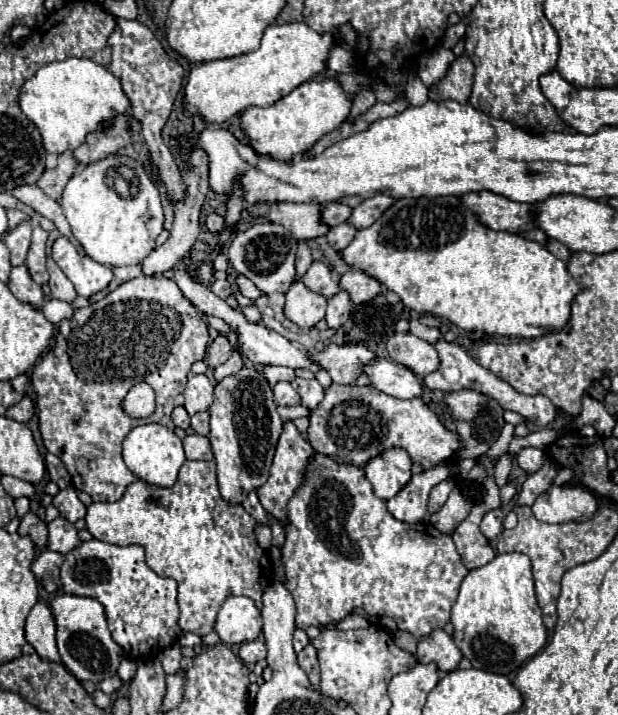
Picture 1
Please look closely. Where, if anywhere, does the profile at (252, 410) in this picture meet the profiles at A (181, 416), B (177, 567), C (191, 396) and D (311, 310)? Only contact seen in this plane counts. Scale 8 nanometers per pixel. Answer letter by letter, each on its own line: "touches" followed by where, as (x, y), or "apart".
A: apart
B: touches (218, 487)
C: touches (213, 397)
D: apart

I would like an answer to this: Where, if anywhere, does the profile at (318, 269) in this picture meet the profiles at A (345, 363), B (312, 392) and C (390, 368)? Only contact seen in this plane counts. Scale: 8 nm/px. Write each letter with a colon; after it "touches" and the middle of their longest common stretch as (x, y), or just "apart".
A: apart
B: apart
C: apart

